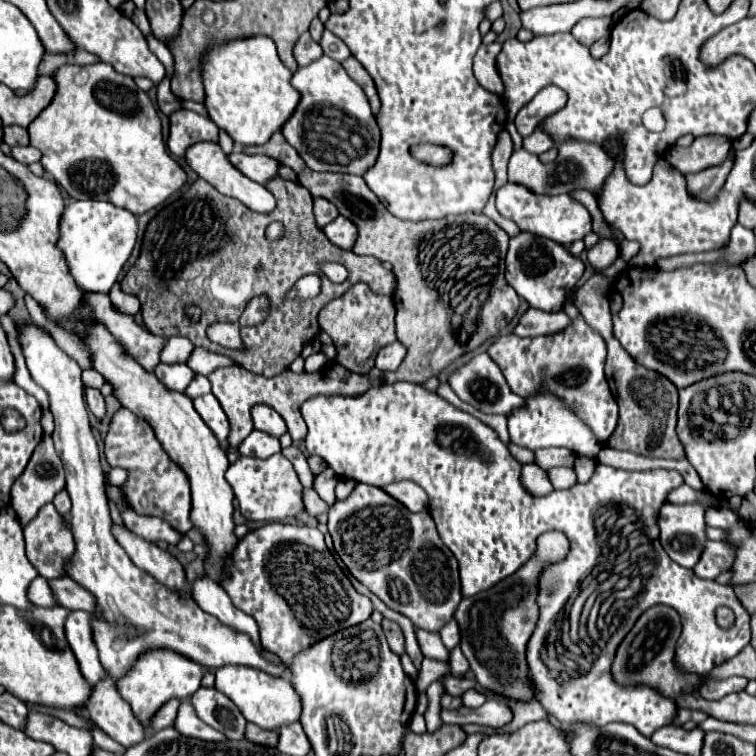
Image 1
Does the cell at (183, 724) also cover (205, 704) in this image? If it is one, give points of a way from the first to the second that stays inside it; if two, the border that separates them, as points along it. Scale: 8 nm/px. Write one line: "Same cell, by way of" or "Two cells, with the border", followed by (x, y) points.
Two cells, with the border (189, 699), (195, 708), (198, 718), (214, 728), (214, 730), (222, 732), (227, 739)

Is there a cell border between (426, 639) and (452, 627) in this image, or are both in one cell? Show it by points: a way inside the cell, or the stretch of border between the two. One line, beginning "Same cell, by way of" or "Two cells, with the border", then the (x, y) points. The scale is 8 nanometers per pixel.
Two cells, with the border (439, 632), (441, 639), (443, 640), (444, 646), (446, 646), (446, 648), (448, 648), (448, 650), (451, 651)

